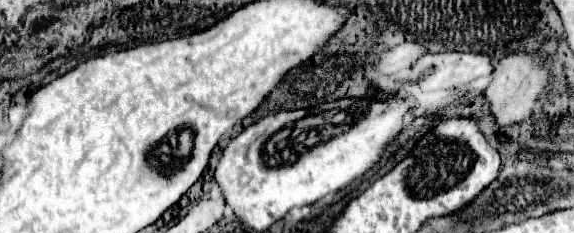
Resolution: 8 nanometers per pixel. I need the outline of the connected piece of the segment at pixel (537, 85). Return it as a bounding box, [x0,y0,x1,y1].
[485,43,557,125]

